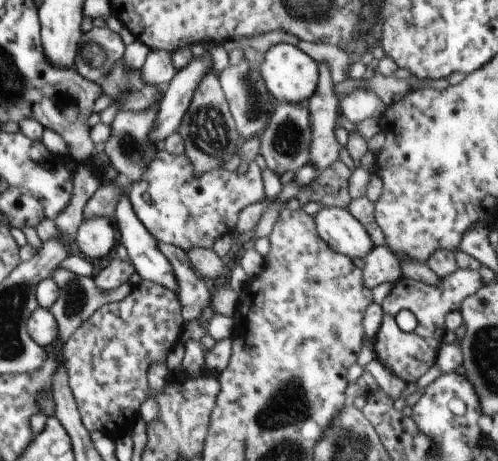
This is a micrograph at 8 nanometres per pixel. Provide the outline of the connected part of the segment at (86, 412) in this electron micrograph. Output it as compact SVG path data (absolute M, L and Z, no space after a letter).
M143 280L124 300L98 308L67 339L63 358L69 386L81 422L89 432L110 432L105 435L112 439L134 428L140 406L148 398L148 368L154 362L167 362L184 326L177 294Z

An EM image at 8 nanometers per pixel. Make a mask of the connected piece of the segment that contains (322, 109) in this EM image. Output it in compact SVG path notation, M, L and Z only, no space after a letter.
M318 64L319 80L317 91L306 102L311 115L310 159L317 171L326 171L339 162L340 151L344 148L336 139L335 129L340 120L340 109L335 83L330 77L330 68Z

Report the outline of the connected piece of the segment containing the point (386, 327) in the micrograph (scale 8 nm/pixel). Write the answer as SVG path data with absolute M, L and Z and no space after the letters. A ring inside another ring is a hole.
M457 269L436 285L426 285L402 276L381 304L383 316L380 329L372 341L377 360L406 384L416 383L437 362L446 332L446 316L460 311L463 301L478 292L482 284L478 269ZM401 310L409 310L418 320L413 332L402 332L396 324L396 315Z

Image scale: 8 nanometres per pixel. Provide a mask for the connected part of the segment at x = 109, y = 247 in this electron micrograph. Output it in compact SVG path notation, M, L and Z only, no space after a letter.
M102 216L84 219L75 235L75 244L90 261L98 260L115 250L116 230L111 222Z

